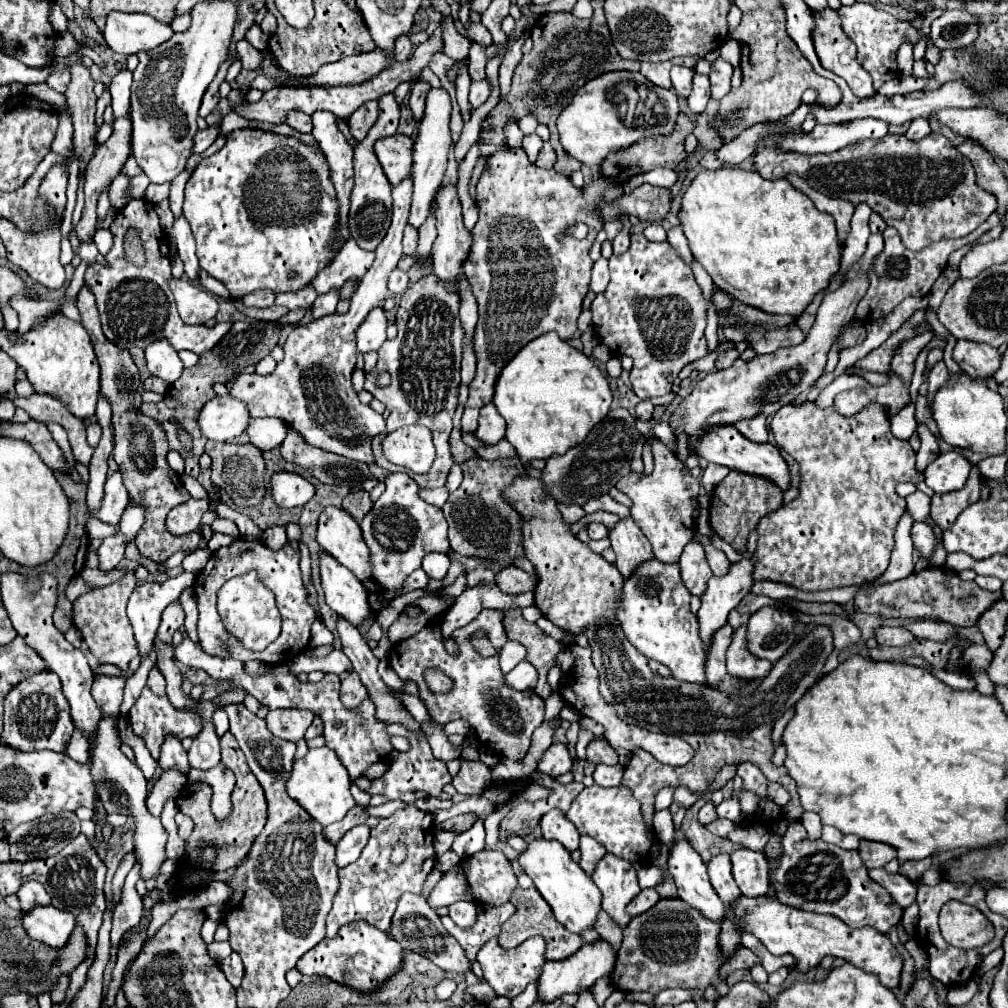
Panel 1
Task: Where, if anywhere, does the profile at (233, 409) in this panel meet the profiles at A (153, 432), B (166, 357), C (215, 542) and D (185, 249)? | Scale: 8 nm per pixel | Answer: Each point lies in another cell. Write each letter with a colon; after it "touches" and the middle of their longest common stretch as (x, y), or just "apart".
A: apart
B: apart
C: apart
D: apart

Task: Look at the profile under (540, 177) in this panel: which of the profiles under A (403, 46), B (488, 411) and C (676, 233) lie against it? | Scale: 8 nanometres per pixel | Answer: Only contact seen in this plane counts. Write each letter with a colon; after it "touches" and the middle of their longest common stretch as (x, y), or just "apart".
A: apart
B: touches (478, 415)
C: apart

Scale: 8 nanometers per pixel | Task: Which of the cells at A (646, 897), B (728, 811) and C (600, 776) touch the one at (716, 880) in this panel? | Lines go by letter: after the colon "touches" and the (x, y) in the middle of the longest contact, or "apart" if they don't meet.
A: apart
B: apart
C: apart

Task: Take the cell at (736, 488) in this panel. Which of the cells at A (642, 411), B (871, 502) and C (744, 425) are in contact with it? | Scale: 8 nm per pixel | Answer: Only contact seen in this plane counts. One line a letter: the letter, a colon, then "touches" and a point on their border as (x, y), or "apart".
A: apart
B: touches (766, 515)
C: apart

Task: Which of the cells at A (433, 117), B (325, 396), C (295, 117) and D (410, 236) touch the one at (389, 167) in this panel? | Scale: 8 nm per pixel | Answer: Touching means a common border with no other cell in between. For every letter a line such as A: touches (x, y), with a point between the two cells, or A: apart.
A: touches (412, 157)
B: touches (402, 180)
C: apart
D: apart

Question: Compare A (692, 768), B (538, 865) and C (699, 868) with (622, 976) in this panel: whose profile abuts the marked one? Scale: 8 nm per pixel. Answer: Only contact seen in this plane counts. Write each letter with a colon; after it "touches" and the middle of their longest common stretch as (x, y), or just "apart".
A: touches (668, 897)
B: apart
C: touches (697, 909)

